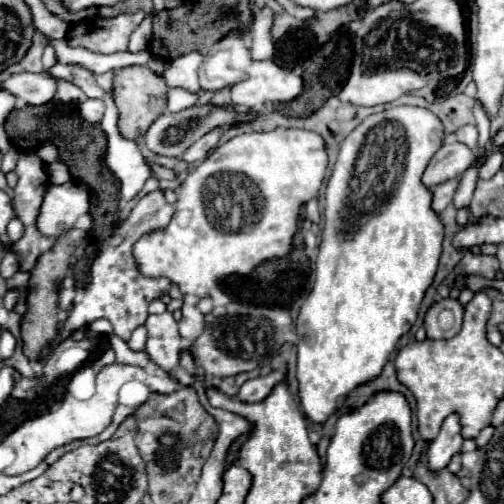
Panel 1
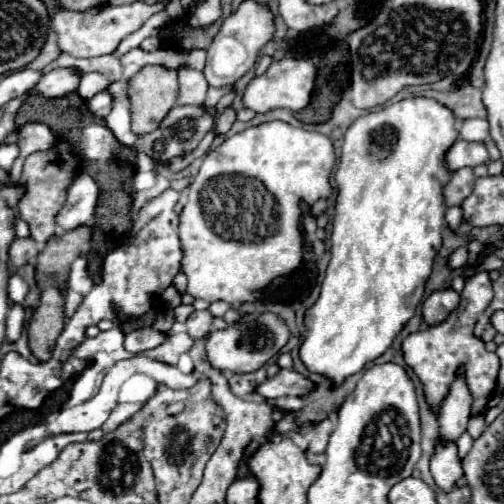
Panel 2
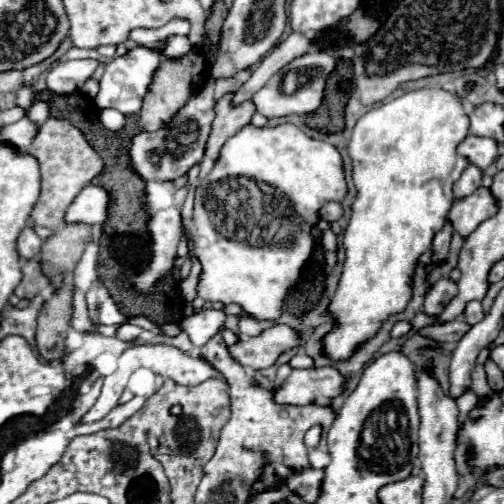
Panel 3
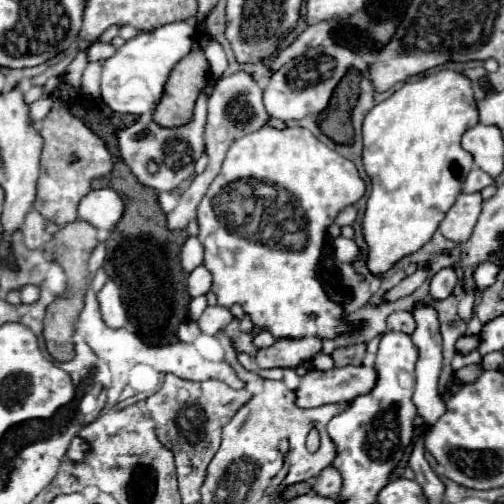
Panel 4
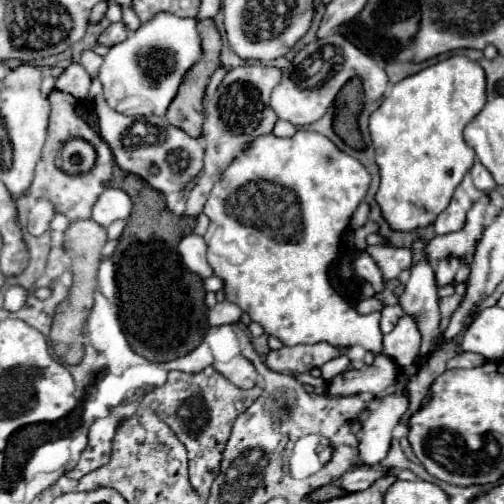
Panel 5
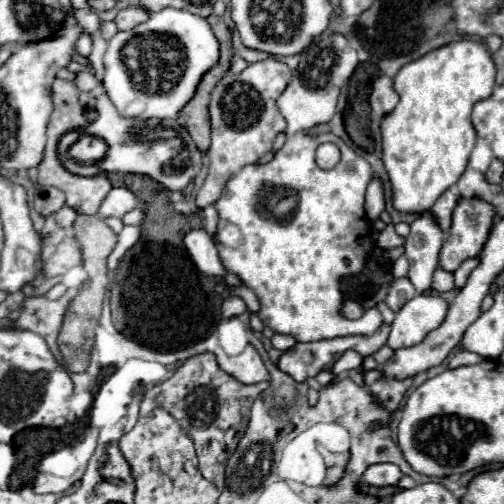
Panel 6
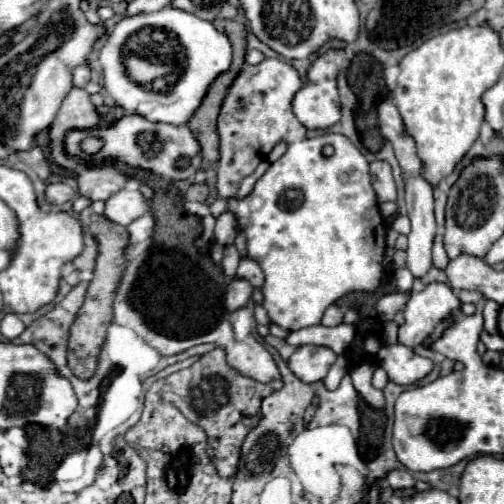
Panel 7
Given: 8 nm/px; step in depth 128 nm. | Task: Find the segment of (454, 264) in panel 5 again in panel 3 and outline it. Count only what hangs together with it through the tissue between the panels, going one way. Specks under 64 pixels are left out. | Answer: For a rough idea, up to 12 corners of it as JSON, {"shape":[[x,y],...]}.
{"shape":[[450,278],[434,282],[424,300],[424,312],[436,316],[456,294]]}

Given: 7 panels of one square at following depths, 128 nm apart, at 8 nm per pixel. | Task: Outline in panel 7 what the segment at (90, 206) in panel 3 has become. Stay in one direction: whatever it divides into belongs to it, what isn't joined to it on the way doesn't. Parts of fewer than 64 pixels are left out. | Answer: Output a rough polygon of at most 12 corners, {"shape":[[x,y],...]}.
{"shape":[[120,190],[104,214],[122,226],[150,210],[140,190]]}

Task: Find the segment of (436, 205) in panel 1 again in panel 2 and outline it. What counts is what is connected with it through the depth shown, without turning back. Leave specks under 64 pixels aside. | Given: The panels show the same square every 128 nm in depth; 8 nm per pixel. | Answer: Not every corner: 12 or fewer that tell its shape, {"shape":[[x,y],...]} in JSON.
{"shape":[[460,168],[444,186],[446,206],[460,206],[476,182],[472,168]]}

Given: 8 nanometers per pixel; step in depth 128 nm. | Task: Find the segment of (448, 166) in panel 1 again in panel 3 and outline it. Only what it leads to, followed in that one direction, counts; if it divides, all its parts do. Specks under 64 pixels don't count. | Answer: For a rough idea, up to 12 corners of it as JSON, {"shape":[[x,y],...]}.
{"shape":[[468,136],[458,154],[486,170],[498,158],[498,142]]}

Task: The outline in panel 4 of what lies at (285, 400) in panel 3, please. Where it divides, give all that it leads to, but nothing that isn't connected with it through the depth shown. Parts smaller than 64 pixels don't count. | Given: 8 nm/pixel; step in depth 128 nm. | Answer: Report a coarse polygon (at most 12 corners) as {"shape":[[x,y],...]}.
{"shape":[[374,366],[314,370],[296,404],[352,402],[376,386]]}

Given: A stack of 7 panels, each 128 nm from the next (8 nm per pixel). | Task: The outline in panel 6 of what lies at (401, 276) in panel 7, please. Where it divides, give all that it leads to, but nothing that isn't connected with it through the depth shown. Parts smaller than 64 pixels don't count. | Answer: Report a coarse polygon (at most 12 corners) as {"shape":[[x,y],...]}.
{"shape":[[406,276],[396,278],[390,286],[386,304],[398,312],[416,288]]}

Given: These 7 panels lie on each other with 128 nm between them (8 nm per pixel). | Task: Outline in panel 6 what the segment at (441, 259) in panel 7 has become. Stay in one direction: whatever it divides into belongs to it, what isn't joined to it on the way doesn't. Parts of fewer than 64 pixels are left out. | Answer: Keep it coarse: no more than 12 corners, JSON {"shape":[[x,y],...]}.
{"shape":[[442,268],[434,272],[434,286],[438,292],[454,288],[452,274]]}

